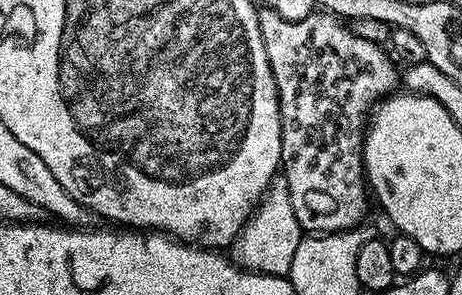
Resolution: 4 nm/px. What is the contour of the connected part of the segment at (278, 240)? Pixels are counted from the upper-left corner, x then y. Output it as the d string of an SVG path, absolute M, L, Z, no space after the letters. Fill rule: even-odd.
M277 177L274 178L262 201L254 210L252 217L249 218L249 221L234 241L231 247L231 257L234 264L240 265L246 272L261 273L271 277L288 276L295 252L302 238L303 230L295 217L294 208L290 201L289 188L284 178Z

